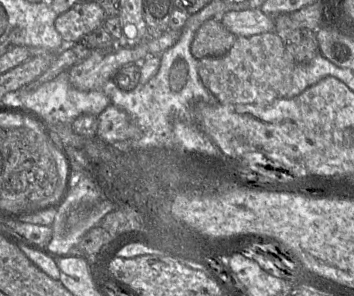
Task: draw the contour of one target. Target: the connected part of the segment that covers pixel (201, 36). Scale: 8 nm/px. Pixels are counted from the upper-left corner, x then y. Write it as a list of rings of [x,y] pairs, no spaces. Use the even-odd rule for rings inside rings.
[[[208,19],[196,31],[190,50],[196,59],[221,57],[232,47],[236,36],[219,19]]]

